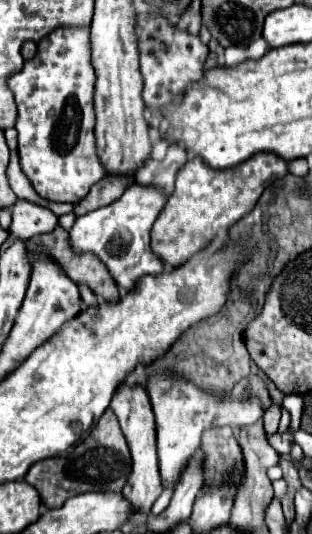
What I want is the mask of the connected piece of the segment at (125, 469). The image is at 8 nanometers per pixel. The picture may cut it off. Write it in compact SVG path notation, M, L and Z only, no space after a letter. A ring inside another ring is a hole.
M108 409L96 427L90 431L90 435L74 447L74 451L68 457L56 457L46 459L40 463L34 463L24 477L42 497L42 503L48 509L60 507L66 499L70 499L76 493L84 491L120 491L130 475L132 459L126 445L126 439L118 427L116 415Z

